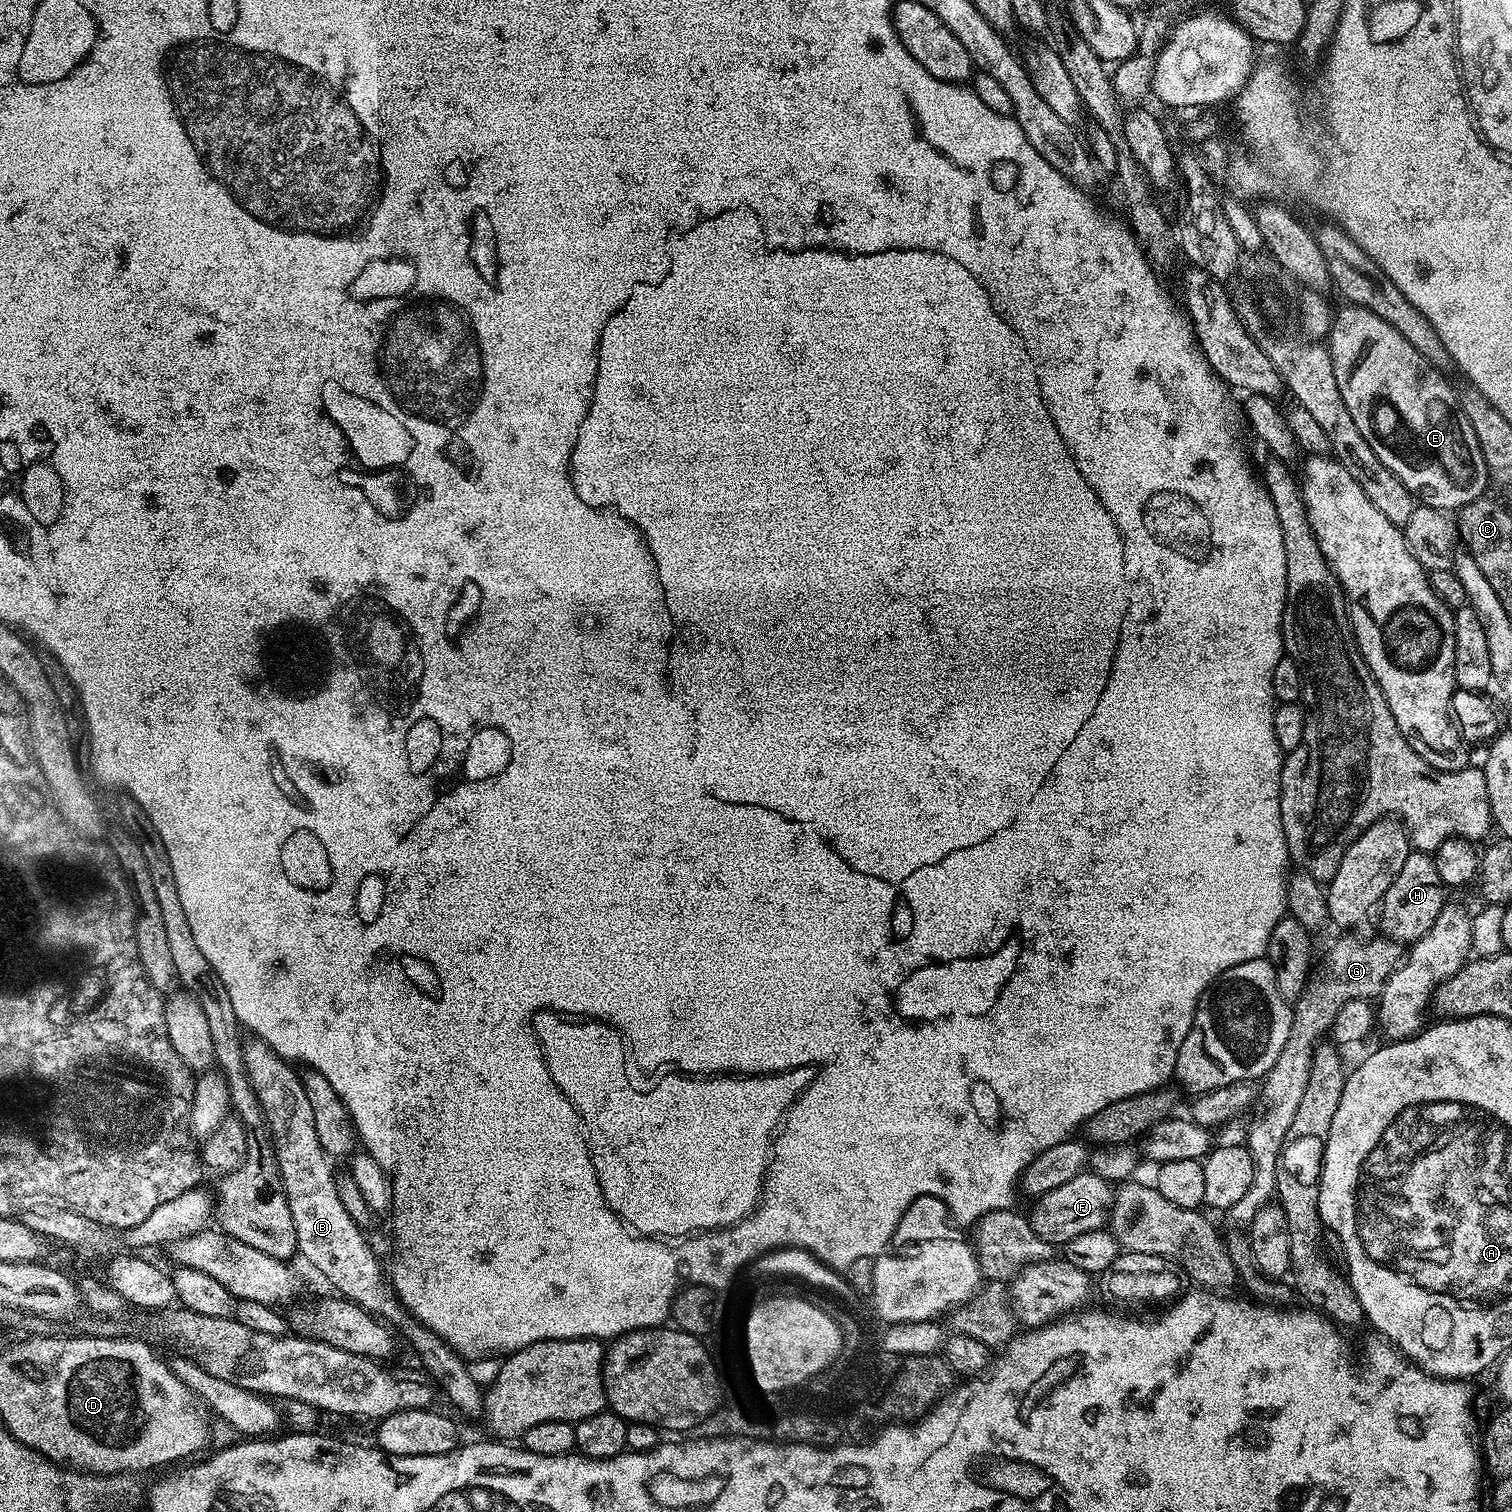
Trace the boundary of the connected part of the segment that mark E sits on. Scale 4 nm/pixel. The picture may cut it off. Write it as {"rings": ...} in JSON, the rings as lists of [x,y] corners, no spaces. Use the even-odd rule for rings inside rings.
{"rings":[[[1345,303],[1343,307],[1335,309],[1326,345],[1332,359],[1332,378],[1338,382],[1342,402],[1346,402],[1350,418],[1354,418],[1354,426],[1358,426],[1358,434],[1366,438],[1370,450],[1374,450],[1382,466],[1390,469],[1421,505],[1441,510],[1459,510],[1481,499],[1490,483],[1488,467],[1482,458],[1478,438],[1474,438],[1474,426],[1470,426],[1470,418],[1466,418],[1460,408],[1457,389],[1452,389],[1443,376],[1445,373],[1418,354],[1418,350],[1414,350],[1414,346],[1410,346],[1410,342],[1406,342],[1406,338],[1402,338],[1394,326],[1390,326],[1390,322],[1382,322],[1378,314],[1357,304]],[[1360,400],[1372,401],[1360,408]],[[1376,400],[1385,400],[1400,415],[1404,424],[1396,424],[1393,428],[1388,424],[1380,424],[1380,404]]]}

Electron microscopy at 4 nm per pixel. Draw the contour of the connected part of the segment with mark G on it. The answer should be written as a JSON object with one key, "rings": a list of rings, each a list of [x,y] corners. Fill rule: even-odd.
{"rings":[[[1387,938],[1379,939],[1368,940],[1365,944],[1360,940],[1338,941],[1328,956],[1328,969],[1325,970],[1324,977],[1309,983],[1300,999],[1295,1001],[1290,1038],[1286,1038],[1286,1046],[1282,1046],[1278,1062],[1274,1062],[1258,1088],[1258,1100],[1261,1105],[1264,1103],[1264,1109],[1253,1118],[1252,1125],[1248,1128],[1246,1147],[1256,1169],[1253,1184],[1243,1199],[1245,1205],[1249,1204],[1249,1209],[1262,1208],[1269,1203],[1280,1163],[1282,1142],[1286,1138],[1286,1130],[1290,1130],[1290,1125],[1294,1123],[1298,1106],[1302,1106],[1302,1094],[1306,1091],[1306,1082],[1310,1082],[1312,1054],[1318,1047],[1321,1039],[1319,1036],[1331,1029],[1338,1010],[1342,1010],[1346,1002],[1379,997],[1389,974],[1401,963],[1401,945]]]}

